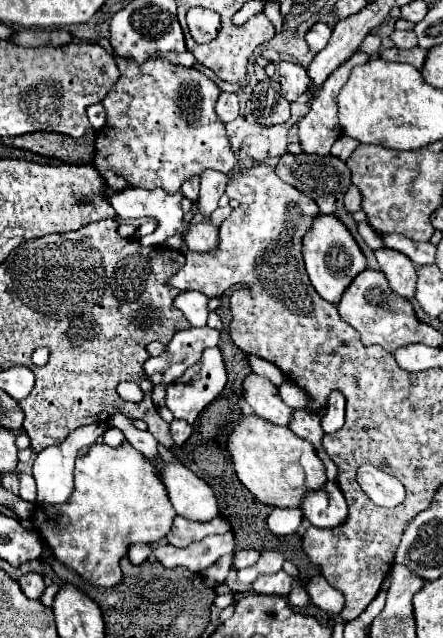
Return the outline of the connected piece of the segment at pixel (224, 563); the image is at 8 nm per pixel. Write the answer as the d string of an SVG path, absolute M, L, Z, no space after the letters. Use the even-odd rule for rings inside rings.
M223 555L217 563L213 563L209 567L209 573L205 573L205 581L209 583L209 587L217 587L217 585L221 585L225 581L225 577L227 577L227 573L231 569L231 559L233 559L231 555Z

